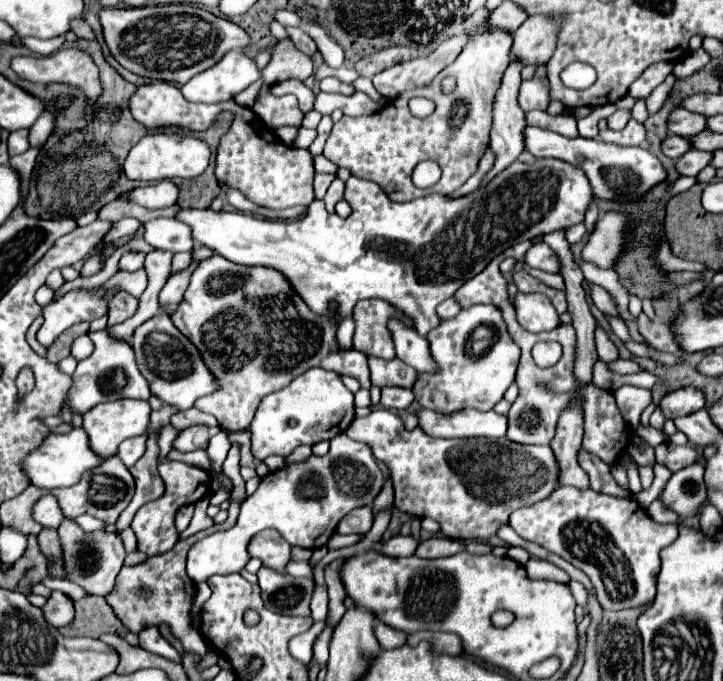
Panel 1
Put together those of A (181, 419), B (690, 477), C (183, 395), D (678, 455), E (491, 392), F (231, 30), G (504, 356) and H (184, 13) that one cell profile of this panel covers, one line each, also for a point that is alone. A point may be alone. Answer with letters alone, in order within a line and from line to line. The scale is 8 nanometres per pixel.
A
B
C
D
E G
F H

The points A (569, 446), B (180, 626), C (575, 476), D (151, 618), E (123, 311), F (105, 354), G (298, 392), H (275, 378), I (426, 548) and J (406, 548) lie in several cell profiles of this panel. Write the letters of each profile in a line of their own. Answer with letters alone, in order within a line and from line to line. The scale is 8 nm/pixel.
A C
B D
E
F
G
H
I
J

